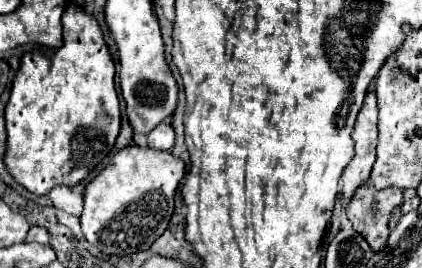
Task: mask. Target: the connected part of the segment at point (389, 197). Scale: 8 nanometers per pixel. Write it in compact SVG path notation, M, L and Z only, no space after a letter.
M370 184L360 186L352 200L346 204L346 216L354 230L366 238L374 252L382 250L388 240L388 218L392 210L402 202L398 188L374 190Z

